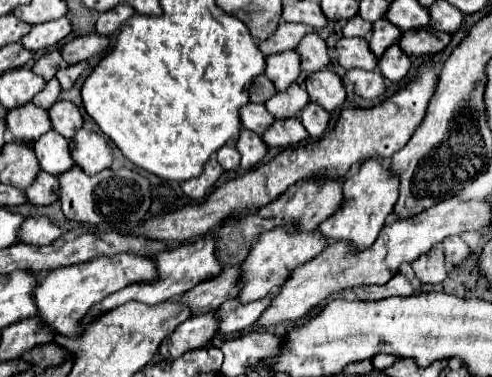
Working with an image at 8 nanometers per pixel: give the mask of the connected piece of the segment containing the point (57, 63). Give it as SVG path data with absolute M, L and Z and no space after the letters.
M52 51L52 53L42 55L42 57L36 61L36 65L34 65L32 71L38 73L44 81L50 81L50 79L56 75L58 69L66 69L66 67L70 67L70 65L62 59L60 51Z

